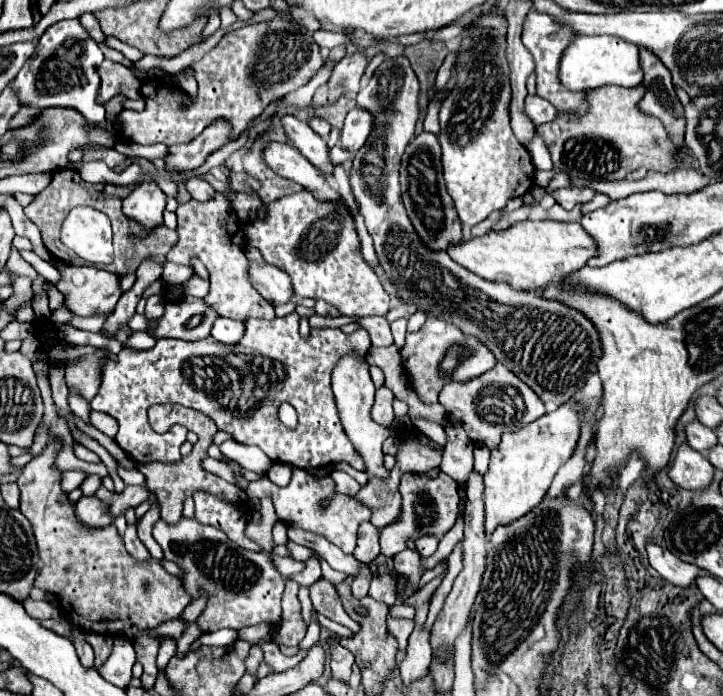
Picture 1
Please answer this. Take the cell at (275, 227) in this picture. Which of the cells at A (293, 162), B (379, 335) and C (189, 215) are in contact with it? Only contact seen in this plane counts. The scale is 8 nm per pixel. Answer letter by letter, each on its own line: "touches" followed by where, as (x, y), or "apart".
A: touches (319, 201)
B: touches (371, 315)
C: touches (245, 235)

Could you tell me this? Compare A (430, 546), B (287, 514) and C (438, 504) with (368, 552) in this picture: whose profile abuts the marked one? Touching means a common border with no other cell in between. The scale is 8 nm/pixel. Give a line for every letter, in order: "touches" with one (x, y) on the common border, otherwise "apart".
A: apart
B: touches (357, 534)
C: touches (379, 541)

